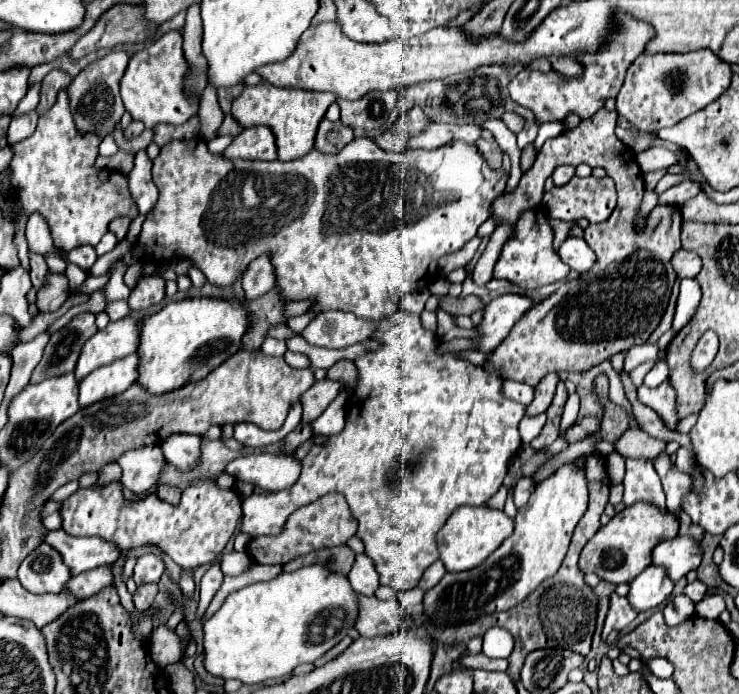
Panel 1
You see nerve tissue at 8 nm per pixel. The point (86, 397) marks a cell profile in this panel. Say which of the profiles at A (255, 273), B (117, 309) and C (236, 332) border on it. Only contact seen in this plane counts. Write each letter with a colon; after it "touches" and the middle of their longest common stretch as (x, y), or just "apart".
A: apart
B: apart
C: touches (137, 366)

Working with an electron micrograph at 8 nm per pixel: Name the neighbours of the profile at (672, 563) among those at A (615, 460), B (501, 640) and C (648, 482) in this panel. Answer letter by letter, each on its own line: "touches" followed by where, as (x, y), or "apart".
A: apart
B: apart
C: apart

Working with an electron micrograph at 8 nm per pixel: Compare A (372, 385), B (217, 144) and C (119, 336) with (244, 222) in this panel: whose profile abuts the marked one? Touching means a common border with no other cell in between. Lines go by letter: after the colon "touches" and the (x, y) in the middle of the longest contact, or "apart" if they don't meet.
A: touches (388, 316)
B: touches (210, 150)
C: apart

